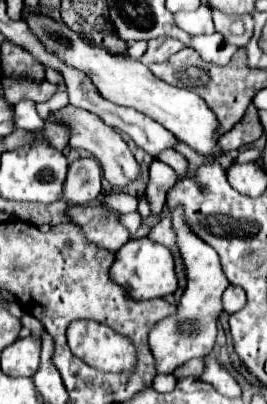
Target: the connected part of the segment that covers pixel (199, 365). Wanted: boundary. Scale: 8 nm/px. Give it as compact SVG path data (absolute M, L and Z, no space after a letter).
M193 358L187 364L183 364L181 368L177 368L173 374L177 378L181 378L181 376L195 376L197 378L201 372L203 372L203 358Z

